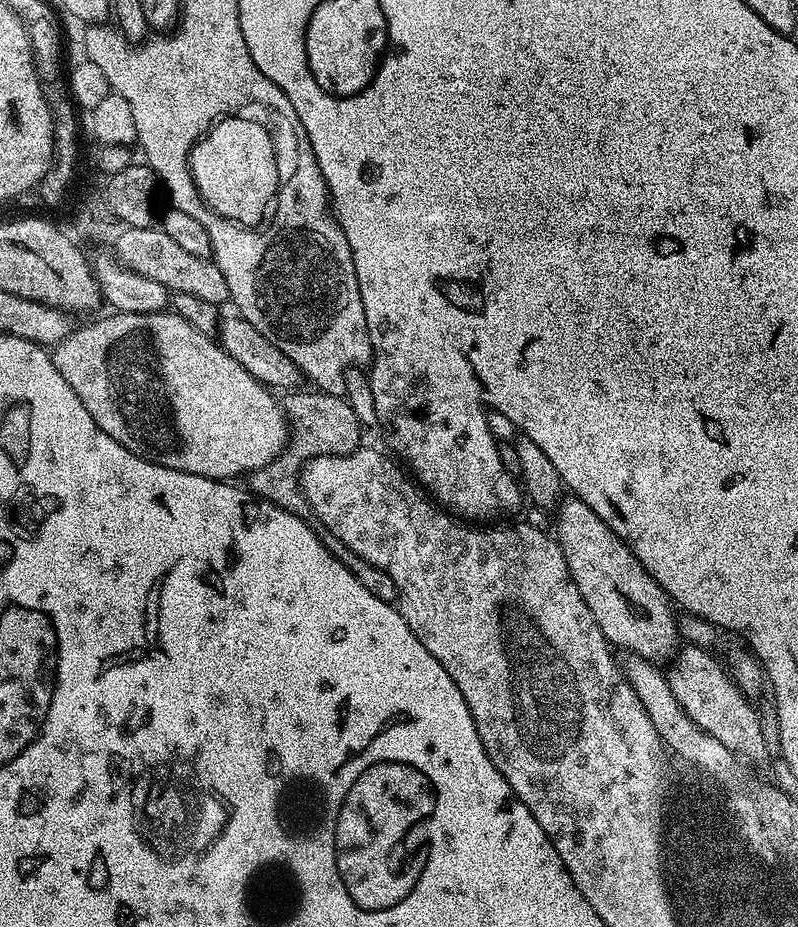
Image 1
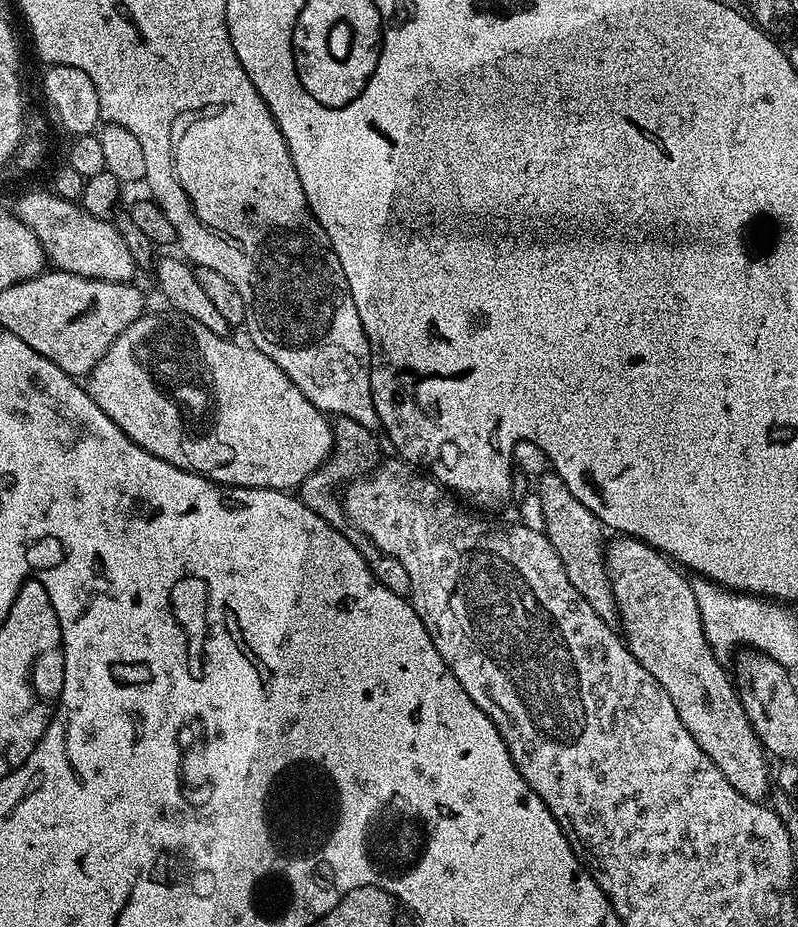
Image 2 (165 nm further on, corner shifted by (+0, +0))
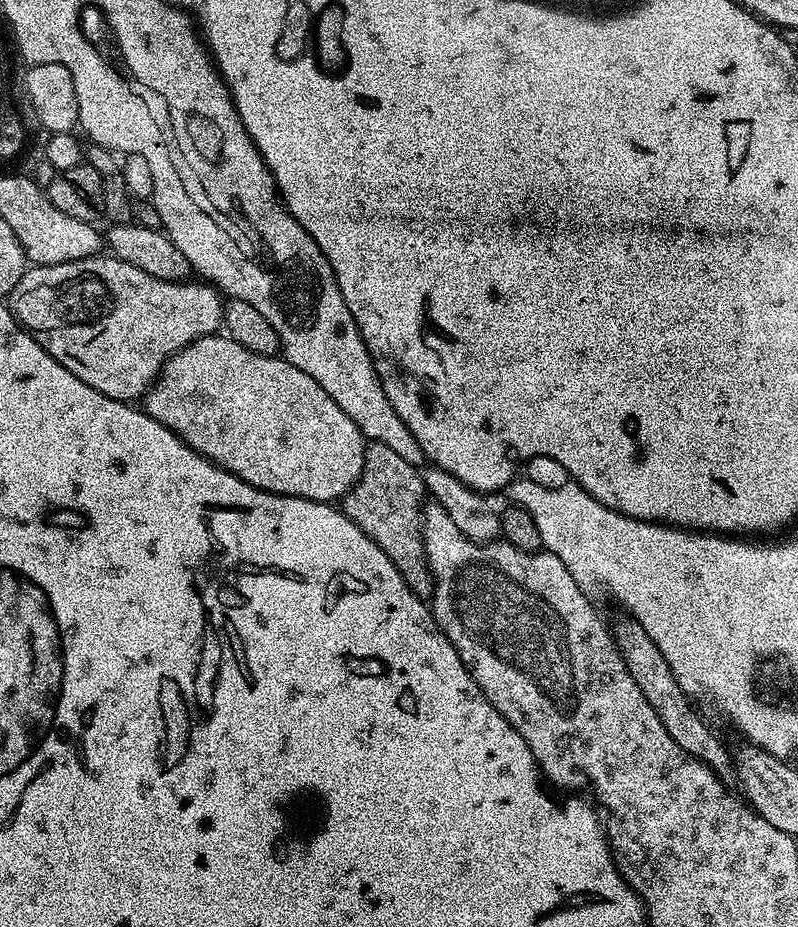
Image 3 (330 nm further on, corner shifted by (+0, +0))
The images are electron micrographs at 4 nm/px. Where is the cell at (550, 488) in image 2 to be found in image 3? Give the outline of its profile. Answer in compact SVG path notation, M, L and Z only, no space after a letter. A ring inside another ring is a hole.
M624 618L624 621L614 628L614 639L627 669L630 670L630 676L637 682L643 697L658 714L659 721L665 726L670 738L673 738L682 750L707 764L721 780L731 781L735 777L735 763L731 751L726 750L723 742L696 712L691 697L678 685L670 664L666 662L653 639L646 634L646 630L636 620Z

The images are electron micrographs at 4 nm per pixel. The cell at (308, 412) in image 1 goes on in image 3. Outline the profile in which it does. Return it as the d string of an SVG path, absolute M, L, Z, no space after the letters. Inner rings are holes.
M375 442L369 443L364 449L364 465L362 474L358 482L342 497L342 510L362 534L366 534L378 546L382 546L382 554L398 566L398 570L404 575L406 586L418 597L418 599L428 602L431 601L432 591L436 588L436 583L432 577L432 571L428 565L428 555L424 549L424 530L422 527L422 513L426 503L426 491L420 468L417 465L406 462L406 458L394 454L390 446L382 446Z

